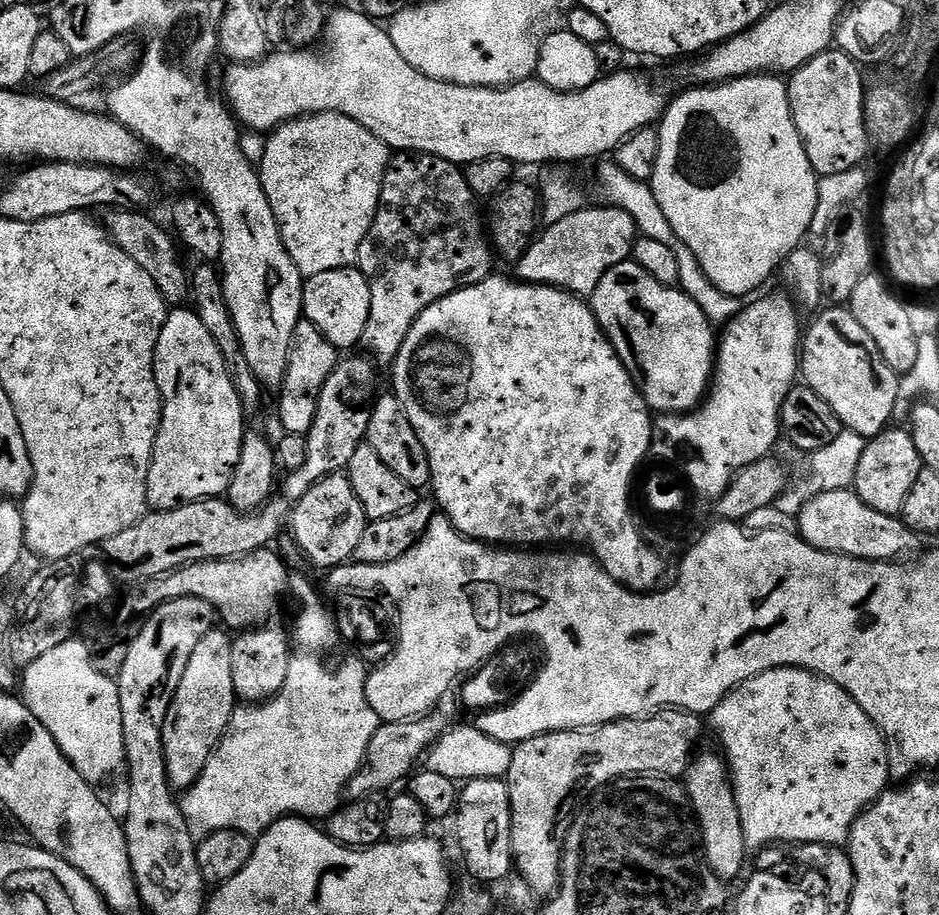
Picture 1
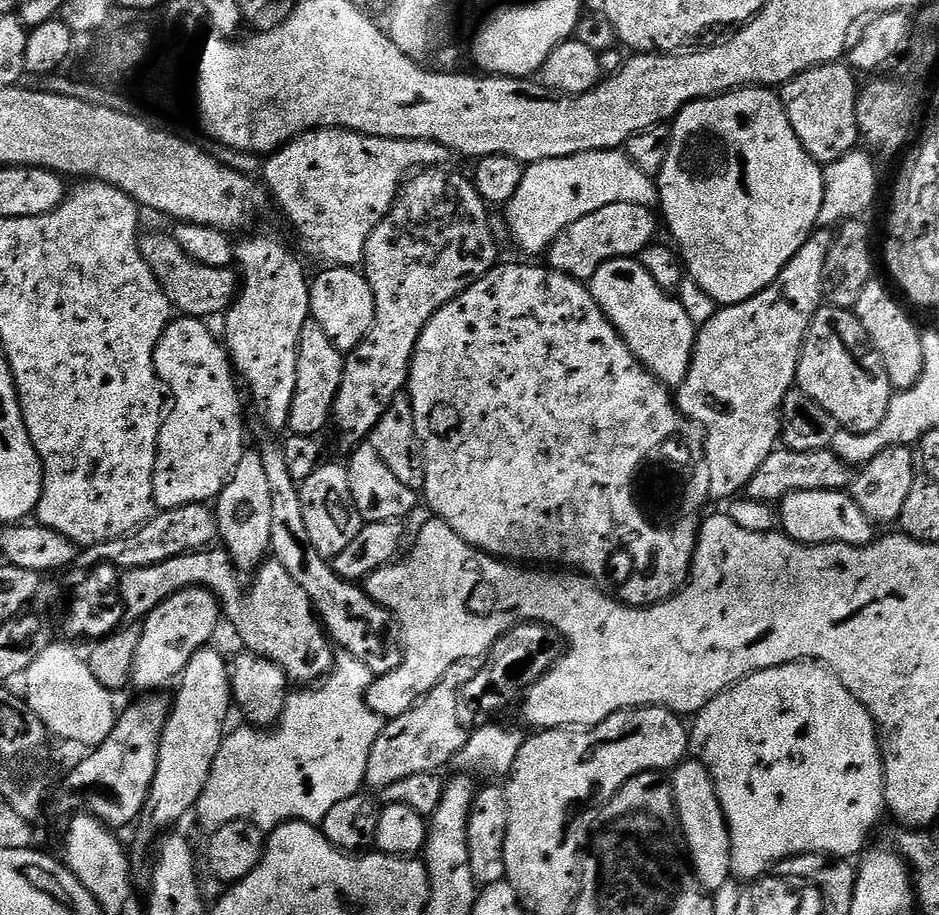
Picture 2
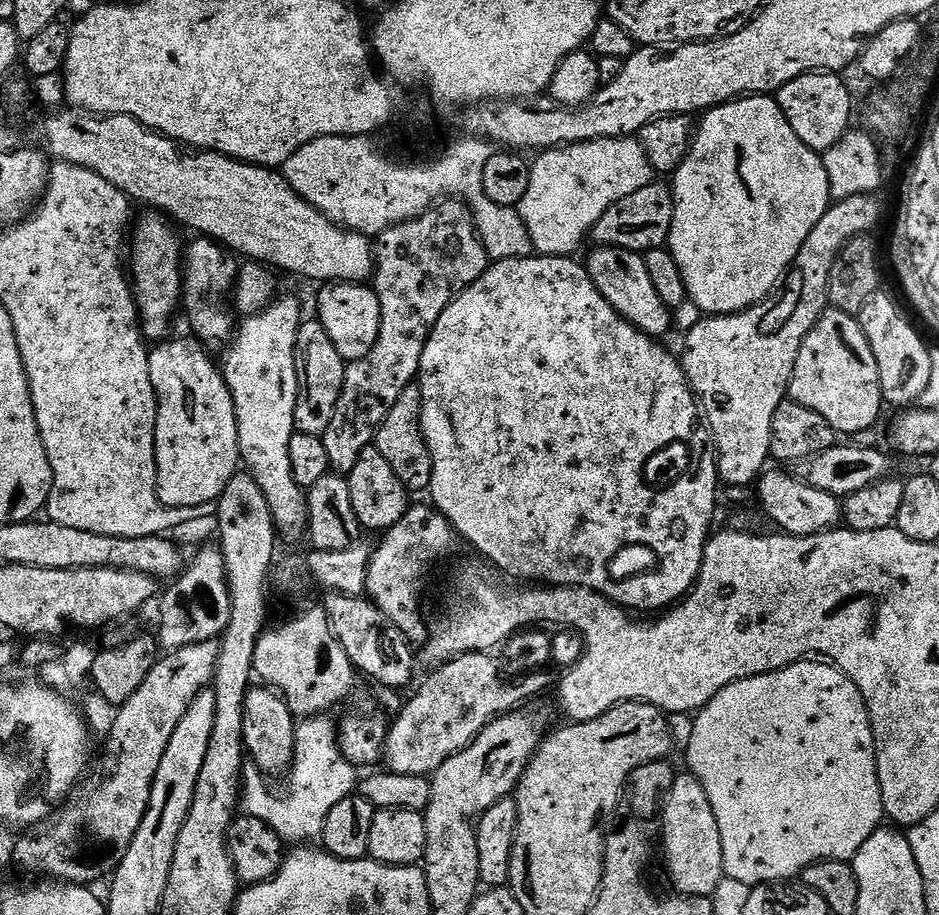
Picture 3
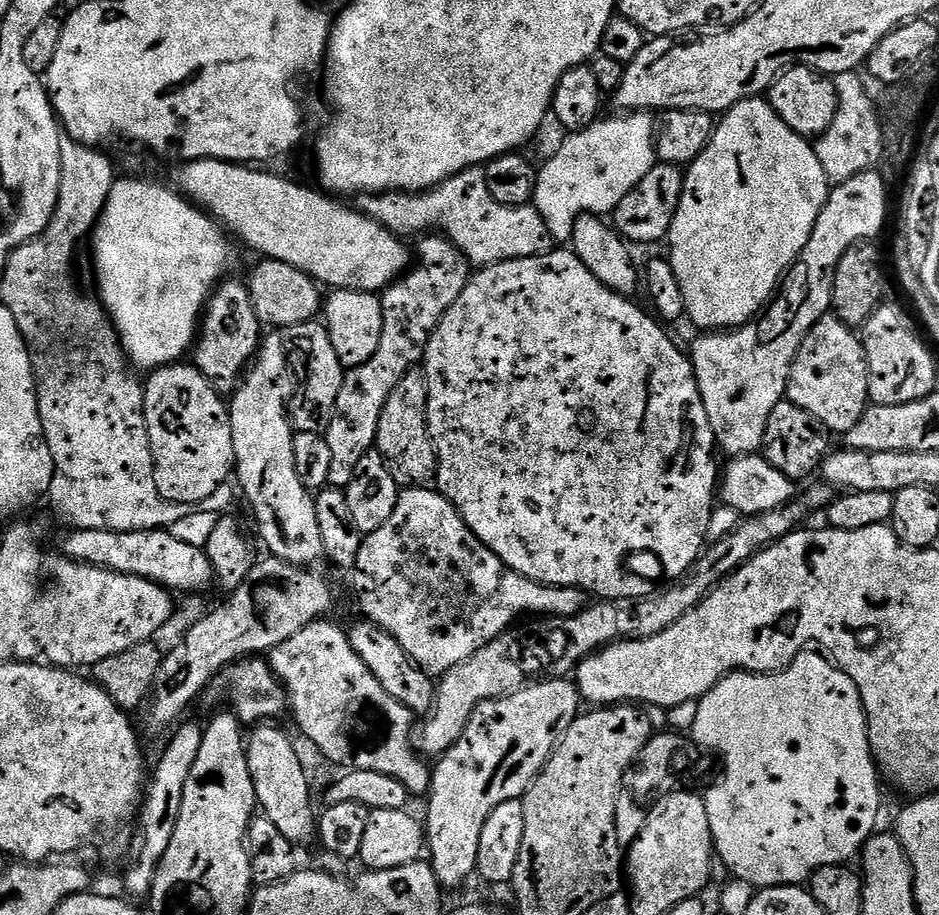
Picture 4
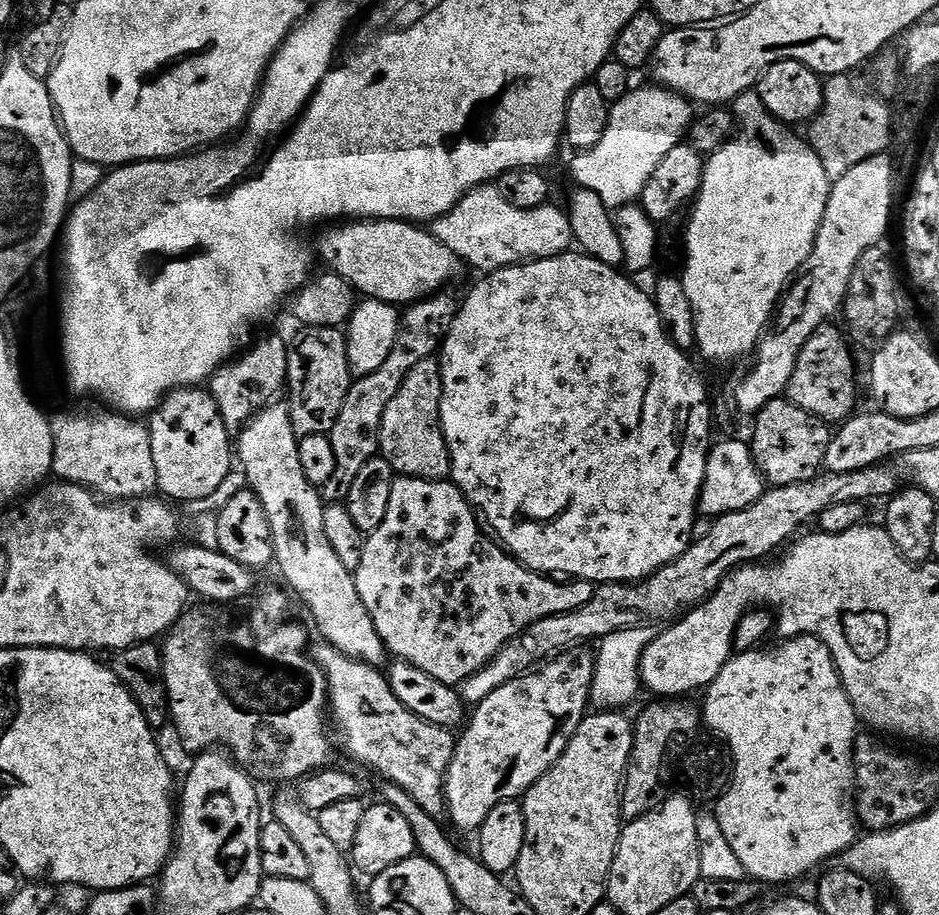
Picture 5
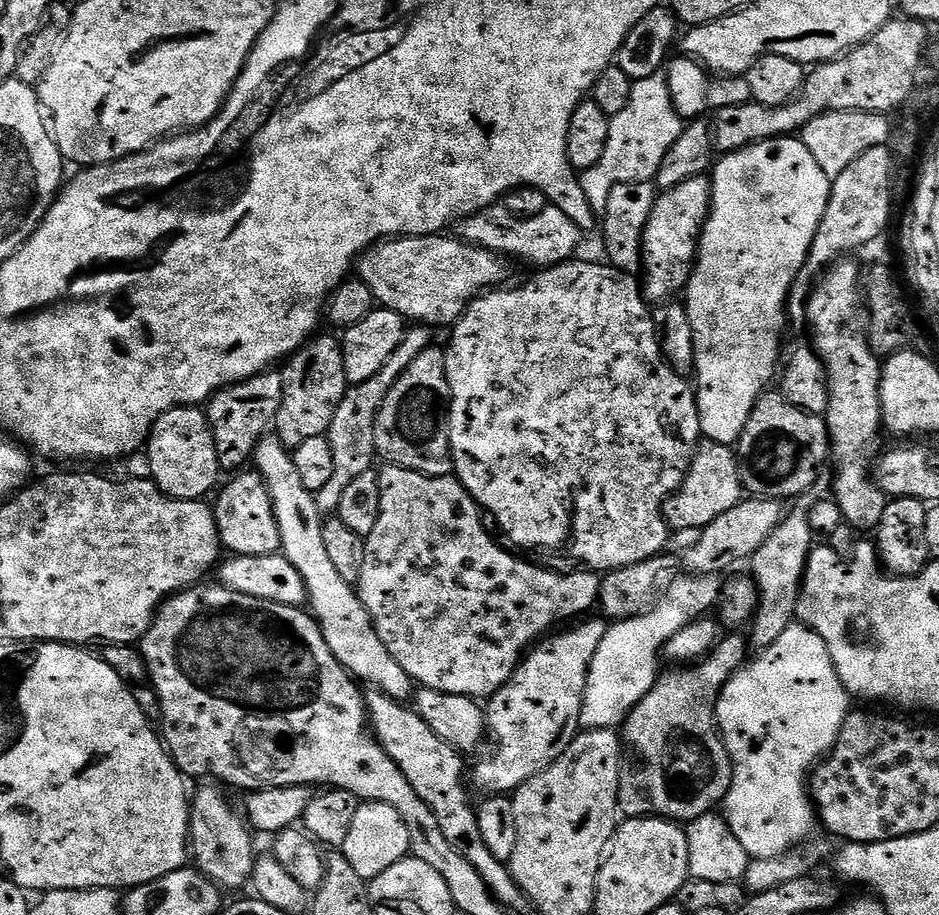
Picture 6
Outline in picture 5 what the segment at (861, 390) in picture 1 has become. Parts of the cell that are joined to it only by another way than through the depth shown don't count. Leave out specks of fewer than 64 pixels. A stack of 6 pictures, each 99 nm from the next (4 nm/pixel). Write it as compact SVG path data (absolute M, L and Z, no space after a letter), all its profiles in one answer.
M825 326L814 334L810 334L810 342L806 342L806 346L802 346L802 354L798 354L794 374L790 374L786 398L794 406L814 414L814 418L824 421L825 424L840 426L858 408L856 407L856 360L852 357L853 349L850 347L845 333L839 327L836 327L837 329L832 327Z

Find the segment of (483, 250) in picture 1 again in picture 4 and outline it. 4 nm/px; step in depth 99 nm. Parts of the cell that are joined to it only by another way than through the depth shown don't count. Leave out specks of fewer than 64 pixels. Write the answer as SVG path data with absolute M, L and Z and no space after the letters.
M428 234L420 242L414 248L414 266L384 289L380 296L382 342L378 342L378 354L374 354L370 362L345 371L342 390L338 390L334 422L330 422L323 432L326 442L330 442L328 482L333 488L348 488L358 462L375 449L378 418L382 418L382 410L386 410L386 402L390 394L394 394L394 386L398 386L400 379L423 361L426 346L434 330L438 330L438 322L442 322L446 310L458 302L458 294L462 294L468 285L469 262L452 240L443 234Z

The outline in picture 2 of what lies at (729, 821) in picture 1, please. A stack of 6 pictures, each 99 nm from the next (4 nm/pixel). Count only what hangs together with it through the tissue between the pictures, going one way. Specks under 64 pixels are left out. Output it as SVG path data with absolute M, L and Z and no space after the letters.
M686 758L678 767L671 769L670 783L676 803L676 819L682 829L690 867L705 892L713 894L726 881L733 879L728 823L724 820L716 787L704 763L695 758Z

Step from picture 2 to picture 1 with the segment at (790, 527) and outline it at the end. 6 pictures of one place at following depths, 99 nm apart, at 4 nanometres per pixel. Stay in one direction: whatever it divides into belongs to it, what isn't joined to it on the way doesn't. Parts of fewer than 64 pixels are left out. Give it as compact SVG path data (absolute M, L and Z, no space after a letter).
M848 488L823 492L808 500L798 517L798 534L818 550L853 556L859 560L899 560L915 553L918 543L916 533L910 531L899 516L870 510L870 506L866 506L866 502L862 502L862 498Z

